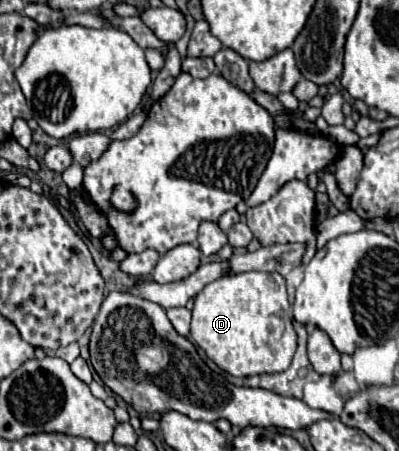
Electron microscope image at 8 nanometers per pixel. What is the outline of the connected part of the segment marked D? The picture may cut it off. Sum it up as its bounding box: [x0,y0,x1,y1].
[191,271,297,377]

